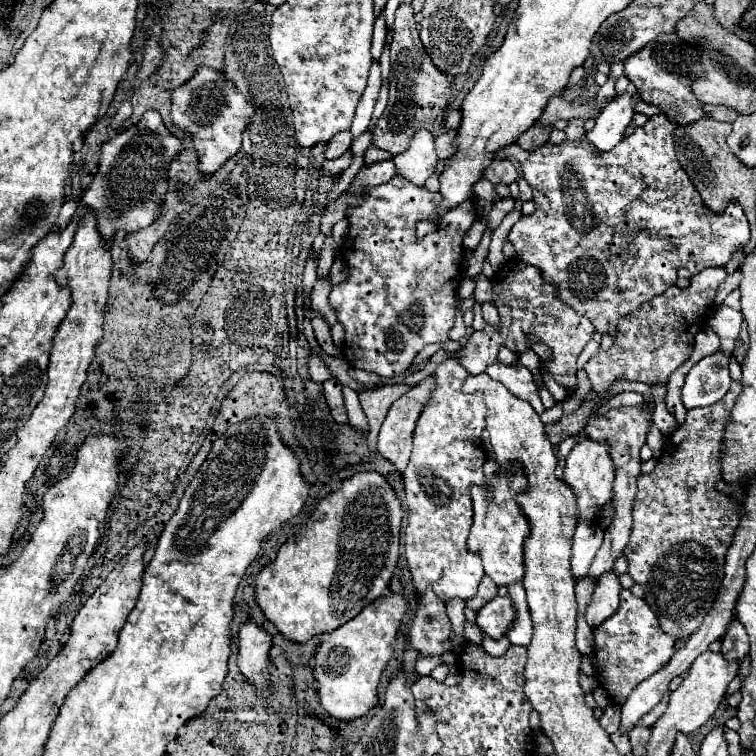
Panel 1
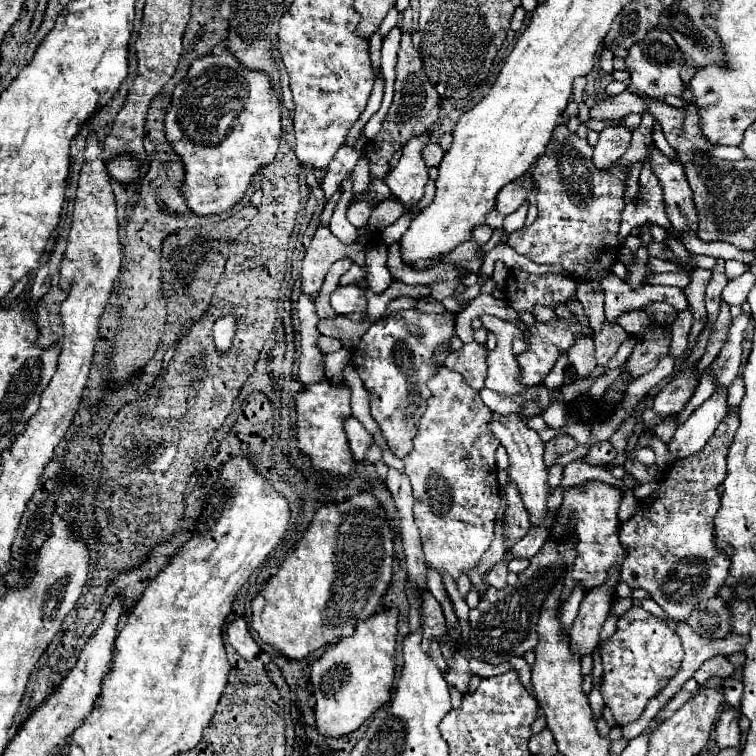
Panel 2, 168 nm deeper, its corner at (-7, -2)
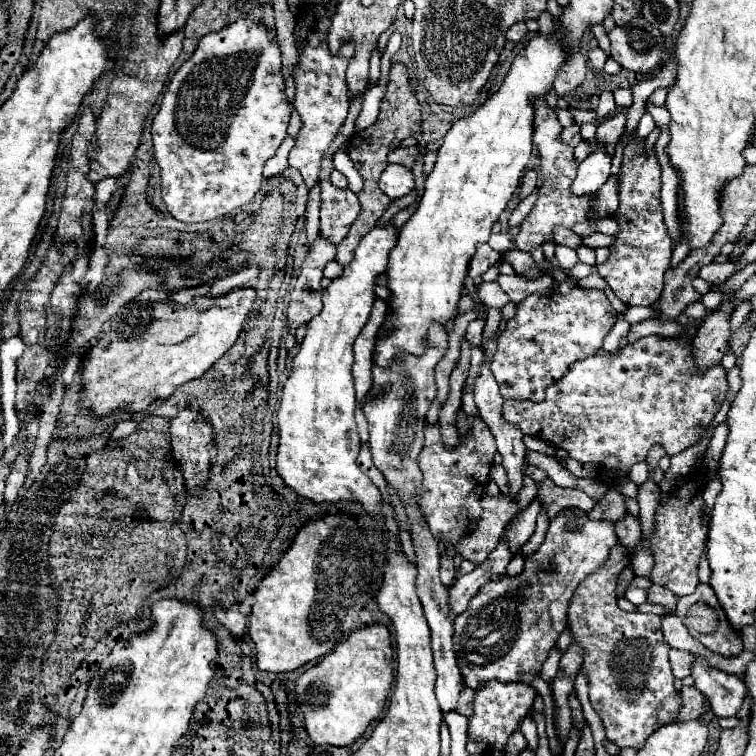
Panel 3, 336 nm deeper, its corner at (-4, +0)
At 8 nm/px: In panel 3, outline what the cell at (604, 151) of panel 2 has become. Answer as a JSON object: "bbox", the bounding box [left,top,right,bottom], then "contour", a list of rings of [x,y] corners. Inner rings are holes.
{"bbox":[572,145,610,195],"contour":[[[598,145],[596,151],[578,165],[578,175],[572,181],[572,193],[594,195],[600,189],[600,185],[606,183],[606,179],[610,177],[610,165],[610,155],[604,151],[602,145]]]}

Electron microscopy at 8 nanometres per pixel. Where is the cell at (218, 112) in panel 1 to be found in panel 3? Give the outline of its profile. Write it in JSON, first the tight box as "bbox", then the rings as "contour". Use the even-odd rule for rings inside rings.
{"bbox":[152,19,290,223],"contour":[[[236,19],[200,39],[194,55],[168,83],[160,111],[152,121],[154,159],[160,165],[162,199],[174,219],[184,223],[218,219],[254,199],[264,179],[264,163],[278,151],[286,137],[290,107],[284,89],[280,43],[268,35],[264,23]]]}

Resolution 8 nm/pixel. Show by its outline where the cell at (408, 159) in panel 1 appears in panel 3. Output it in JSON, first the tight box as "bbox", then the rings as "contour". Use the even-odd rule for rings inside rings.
{"bbox":[378,165,414,199],"contour":[[[388,165],[382,171],[378,187],[390,199],[400,199],[400,197],[408,195],[414,189],[412,171],[406,169],[406,167],[402,167],[402,165]]]}

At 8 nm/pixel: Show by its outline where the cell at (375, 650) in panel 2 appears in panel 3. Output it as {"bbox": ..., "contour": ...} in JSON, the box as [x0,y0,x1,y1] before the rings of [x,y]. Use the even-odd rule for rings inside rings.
{"bbox":[296,625,394,747],"contour":[[[370,625],[350,633],[348,641],[332,655],[326,655],[312,669],[306,669],[296,679],[296,701],[304,715],[304,729],[314,743],[346,747],[364,735],[366,727],[382,713],[390,687],[394,681],[394,651],[390,645],[390,633],[384,625]]]}

